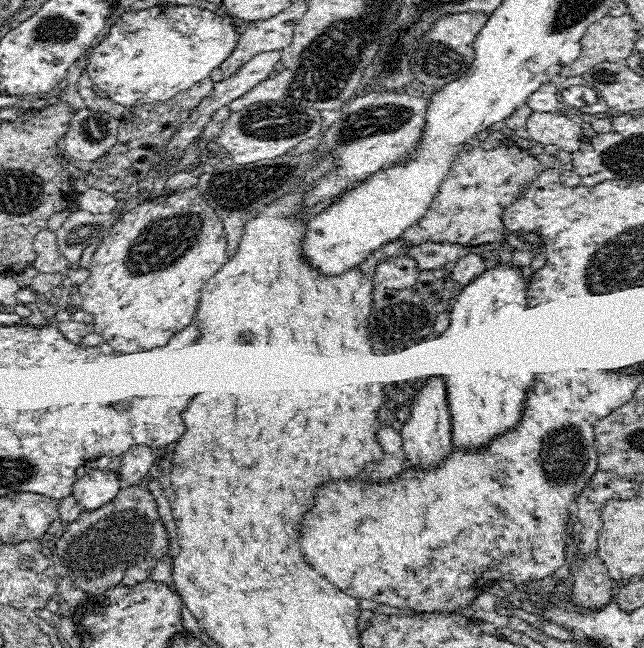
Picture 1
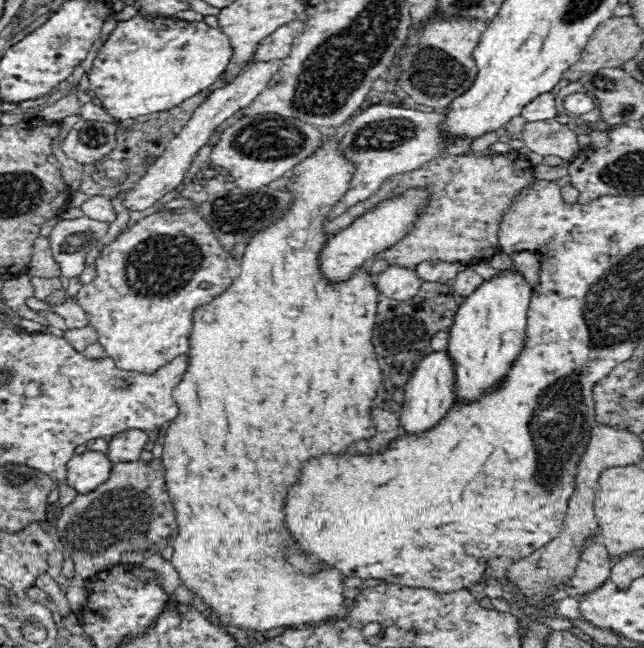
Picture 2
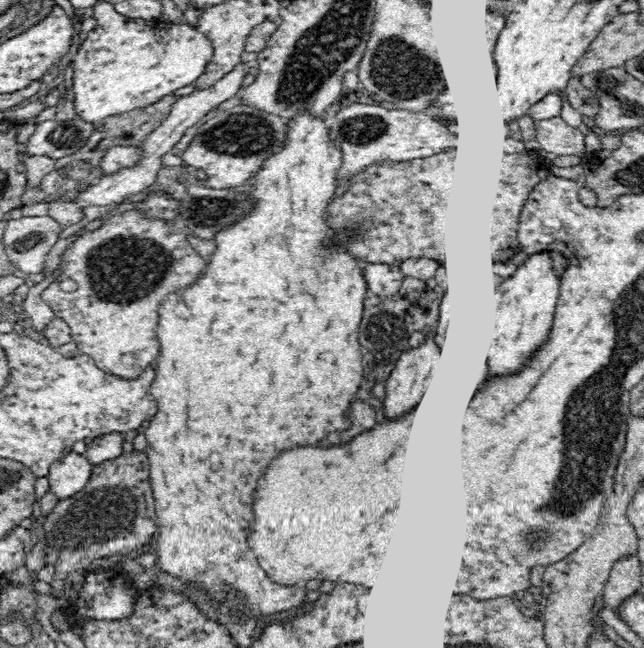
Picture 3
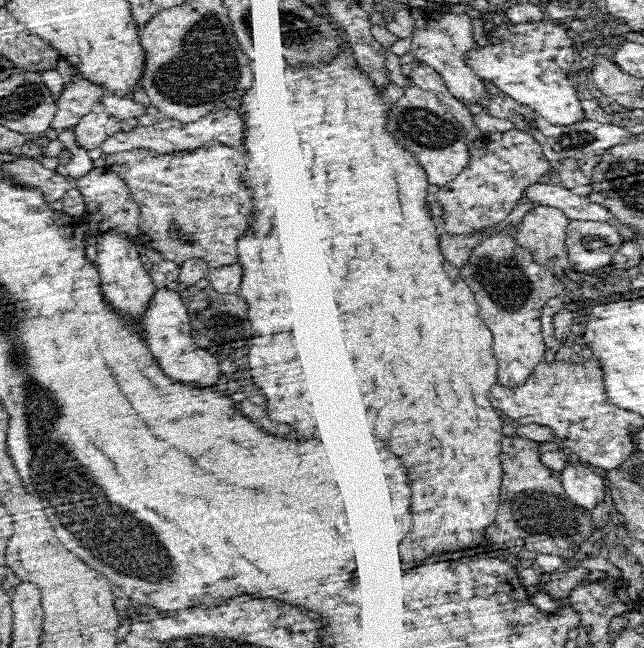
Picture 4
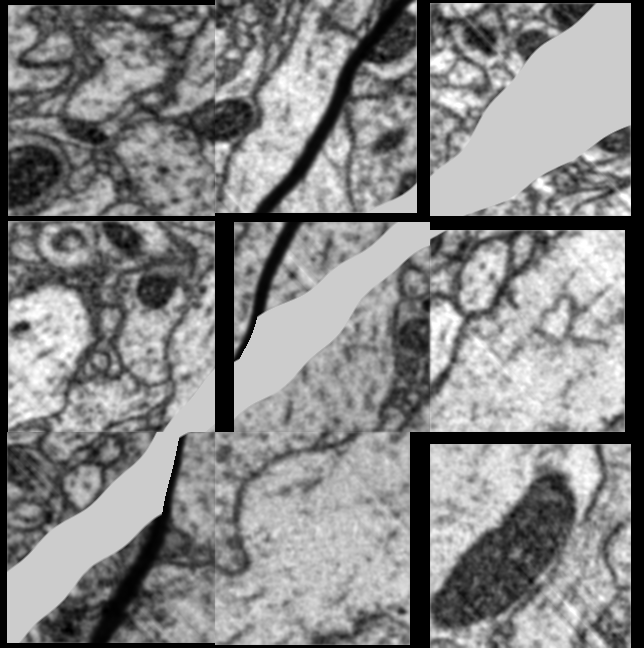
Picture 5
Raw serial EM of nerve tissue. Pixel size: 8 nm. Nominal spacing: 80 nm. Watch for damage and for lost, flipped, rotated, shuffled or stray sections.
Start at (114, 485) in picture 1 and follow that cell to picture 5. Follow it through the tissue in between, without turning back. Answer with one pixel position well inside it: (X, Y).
(82, 486)

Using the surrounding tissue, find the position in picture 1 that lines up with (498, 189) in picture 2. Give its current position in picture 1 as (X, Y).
(496, 174)

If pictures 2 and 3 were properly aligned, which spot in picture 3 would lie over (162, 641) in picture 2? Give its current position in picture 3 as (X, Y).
(144, 640)

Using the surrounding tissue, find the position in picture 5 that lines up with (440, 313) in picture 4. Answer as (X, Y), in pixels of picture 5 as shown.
(240, 307)

